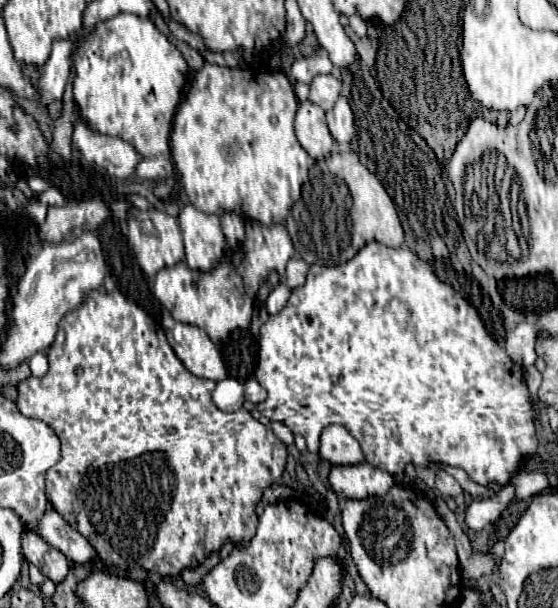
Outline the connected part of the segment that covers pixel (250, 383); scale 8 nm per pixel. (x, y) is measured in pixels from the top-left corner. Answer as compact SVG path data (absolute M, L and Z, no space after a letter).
M247 380L243 390L245 390L245 400L251 400L253 404L259 404L267 398L267 390L257 380Z

